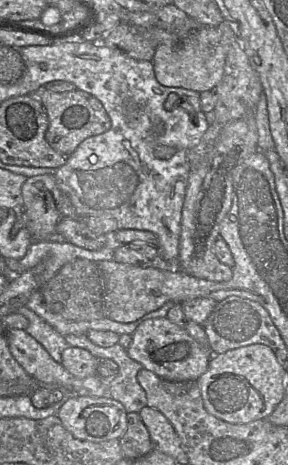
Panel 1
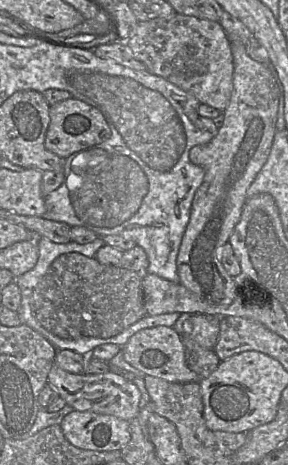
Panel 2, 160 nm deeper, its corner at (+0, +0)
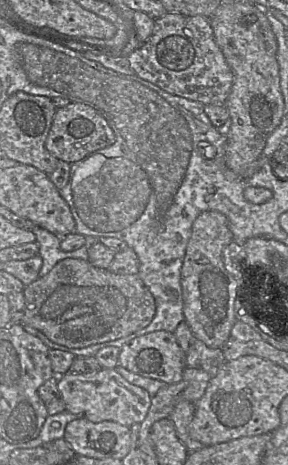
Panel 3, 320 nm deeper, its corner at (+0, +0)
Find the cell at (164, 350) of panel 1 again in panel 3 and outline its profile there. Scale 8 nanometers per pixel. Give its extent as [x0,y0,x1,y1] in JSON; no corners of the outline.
[118,331,185,384]

